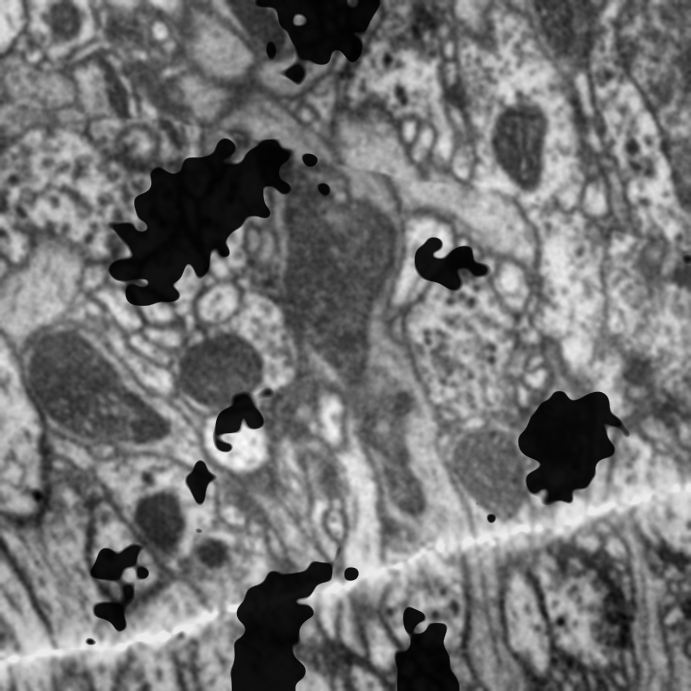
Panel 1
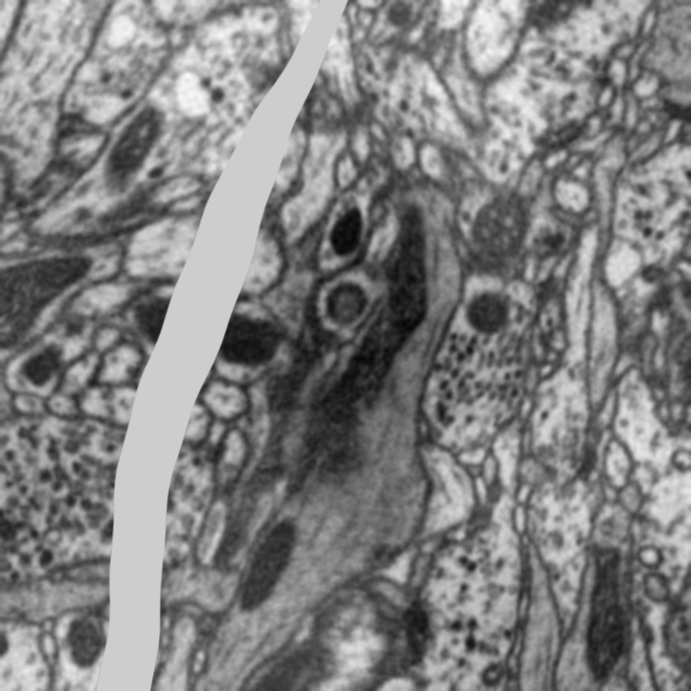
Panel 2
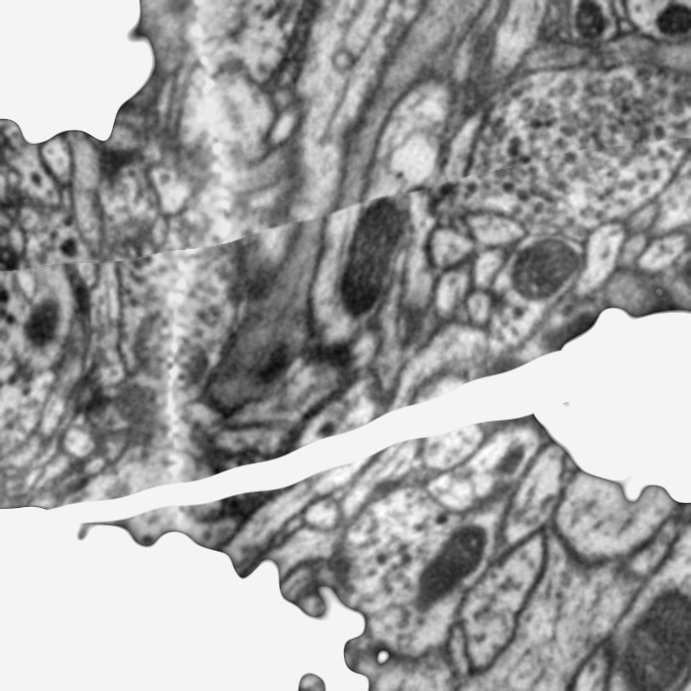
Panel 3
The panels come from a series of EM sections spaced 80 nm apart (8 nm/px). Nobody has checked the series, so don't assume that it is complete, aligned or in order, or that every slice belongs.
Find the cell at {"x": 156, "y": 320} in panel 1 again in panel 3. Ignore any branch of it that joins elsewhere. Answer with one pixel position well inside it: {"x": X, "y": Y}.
{"x": 451, "y": 286}

